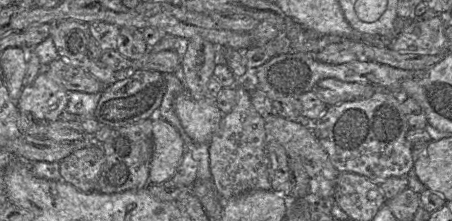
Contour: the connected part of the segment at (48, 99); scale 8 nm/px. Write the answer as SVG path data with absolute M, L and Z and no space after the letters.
M42 70L31 84L23 87L16 106L37 120L51 122L64 115L68 98L69 91Z

